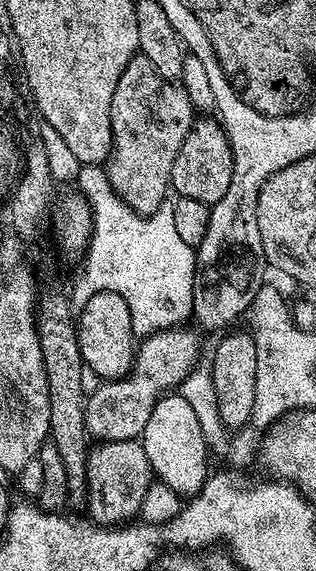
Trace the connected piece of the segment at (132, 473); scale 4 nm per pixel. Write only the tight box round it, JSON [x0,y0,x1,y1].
[86,440,154,526]

